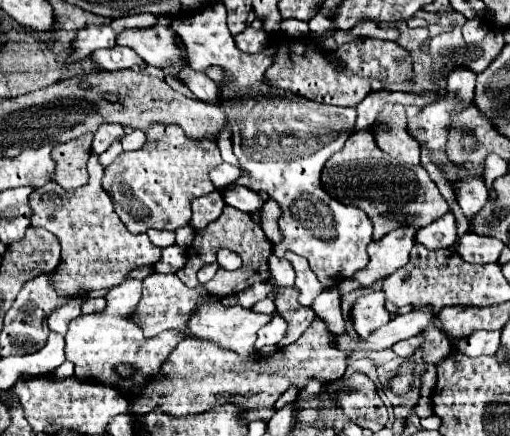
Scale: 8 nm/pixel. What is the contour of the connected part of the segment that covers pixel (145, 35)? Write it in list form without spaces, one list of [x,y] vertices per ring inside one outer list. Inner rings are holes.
[[[157,16],[157,24],[153,28],[121,32],[117,36],[117,44],[135,50],[147,64],[157,66],[177,78],[177,72],[181,70],[181,50],[175,46],[175,38],[177,34],[171,30],[171,18]]]

